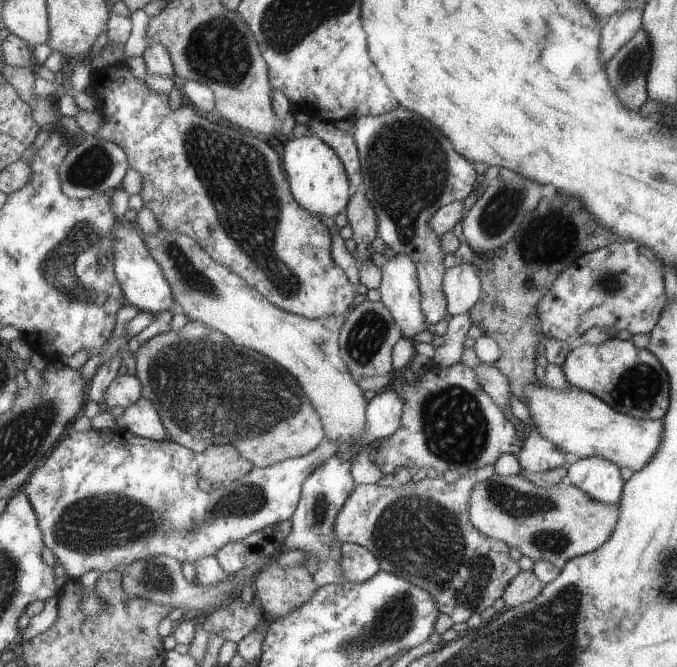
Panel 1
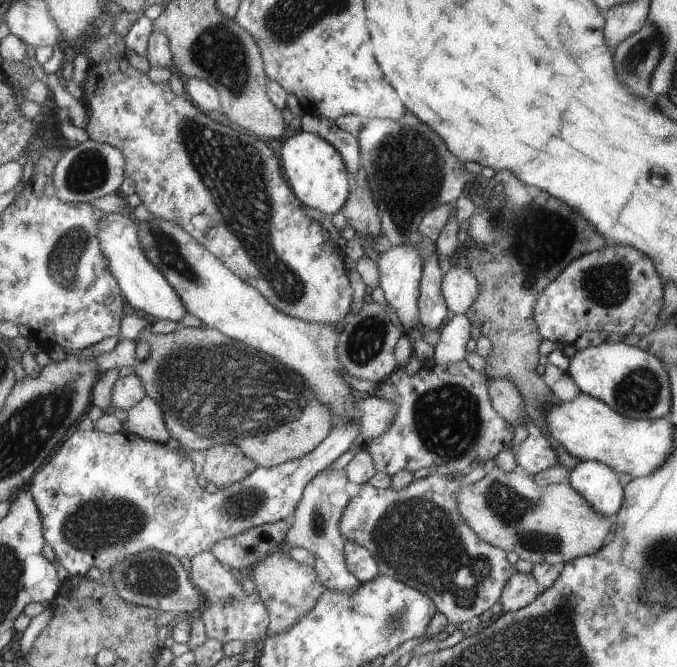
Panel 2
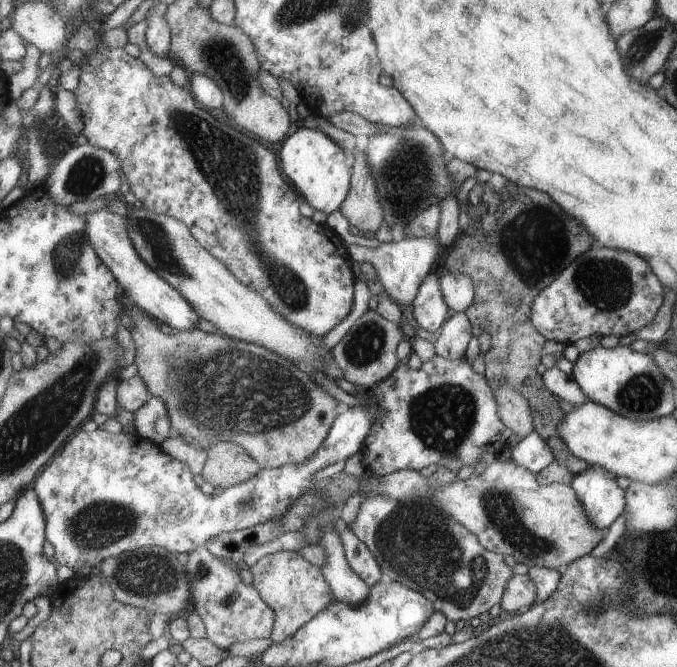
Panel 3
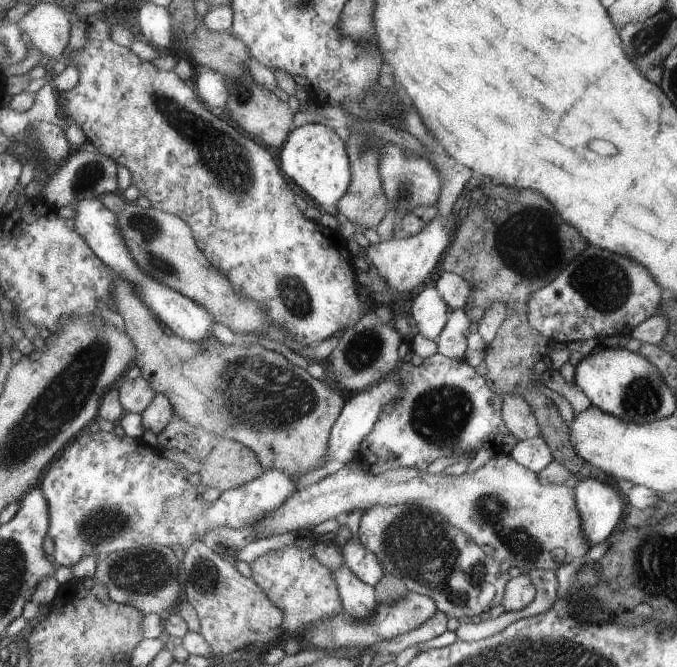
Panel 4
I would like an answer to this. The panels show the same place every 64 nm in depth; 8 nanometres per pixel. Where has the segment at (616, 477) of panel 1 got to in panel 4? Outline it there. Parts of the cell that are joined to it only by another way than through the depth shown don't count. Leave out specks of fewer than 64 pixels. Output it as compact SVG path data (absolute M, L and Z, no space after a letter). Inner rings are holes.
M587 478L577 484L577 508L583 520L583 534L591 548L607 542L625 512L623 494L609 482Z

